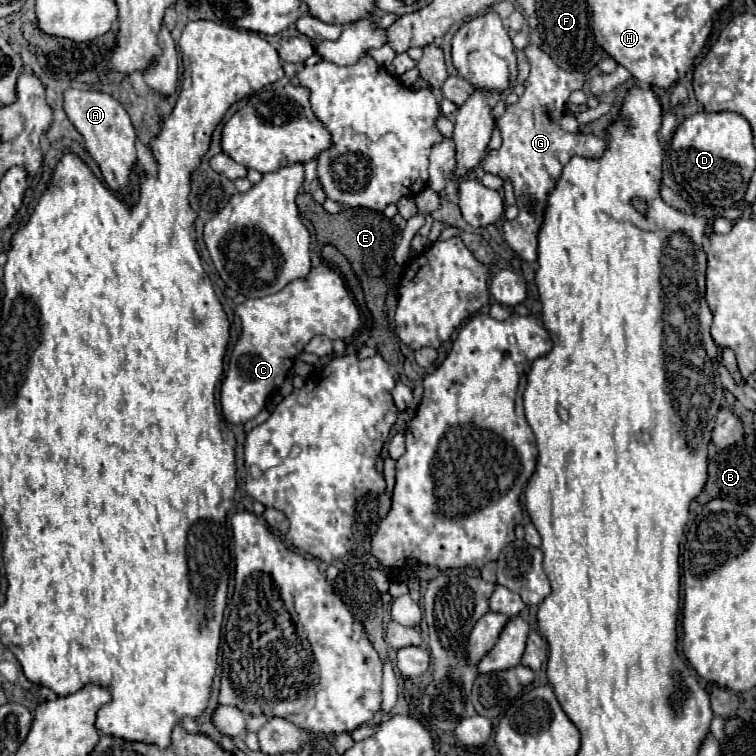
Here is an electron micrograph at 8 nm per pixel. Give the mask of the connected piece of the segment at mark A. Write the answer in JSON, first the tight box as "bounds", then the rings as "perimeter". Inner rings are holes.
{"bounds":[64,88,136,192],"perimeter":[[[68,88],[64,92],[64,110],[70,118],[70,122],[76,126],[76,130],[82,134],[84,144],[92,158],[98,162],[104,180],[112,190],[126,192],[128,188],[128,176],[132,172],[132,166],[136,162],[136,132],[132,128],[132,122],[122,108],[122,104],[112,98],[110,94],[96,92],[96,90],[74,90]]]}

